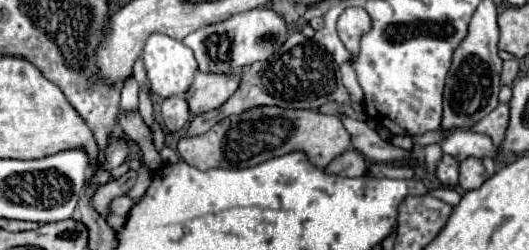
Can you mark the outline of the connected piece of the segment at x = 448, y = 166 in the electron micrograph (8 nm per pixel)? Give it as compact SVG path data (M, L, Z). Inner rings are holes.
M444 155L438 161L438 165L436 165L436 177L438 177L438 181L444 187L456 187L458 185L458 167L460 167L460 163L454 157Z

